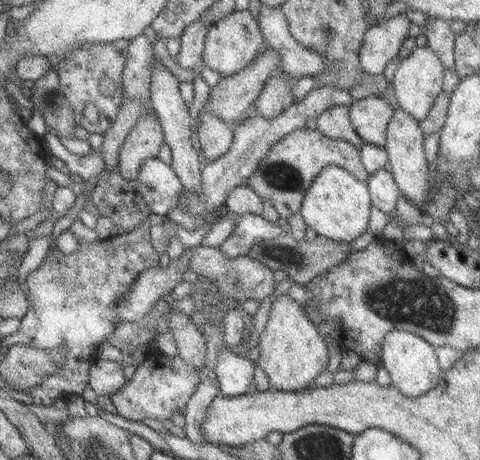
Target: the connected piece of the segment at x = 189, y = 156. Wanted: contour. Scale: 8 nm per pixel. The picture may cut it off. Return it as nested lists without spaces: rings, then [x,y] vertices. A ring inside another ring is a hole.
[[[155,57],[154,76],[152,77],[151,100],[155,114],[158,115],[160,124],[163,126],[165,143],[171,149],[172,168],[180,177],[182,184],[190,192],[198,194],[202,190],[200,178],[202,178],[203,163],[200,162],[198,150],[192,146],[192,138],[194,138],[194,126],[192,124],[195,120],[192,118],[182,94],[180,94],[180,80],[157,57]]]

